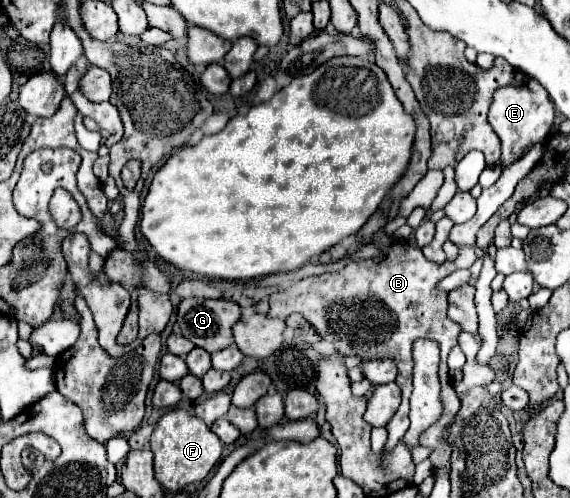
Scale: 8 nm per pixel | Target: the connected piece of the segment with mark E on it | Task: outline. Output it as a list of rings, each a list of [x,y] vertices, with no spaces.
[[[516,71],[514,81],[494,93],[488,119],[502,141],[502,165],[510,165],[512,161],[520,159],[526,147],[542,143],[548,137],[554,125],[554,111],[554,103],[550,101],[546,89],[522,71]]]

